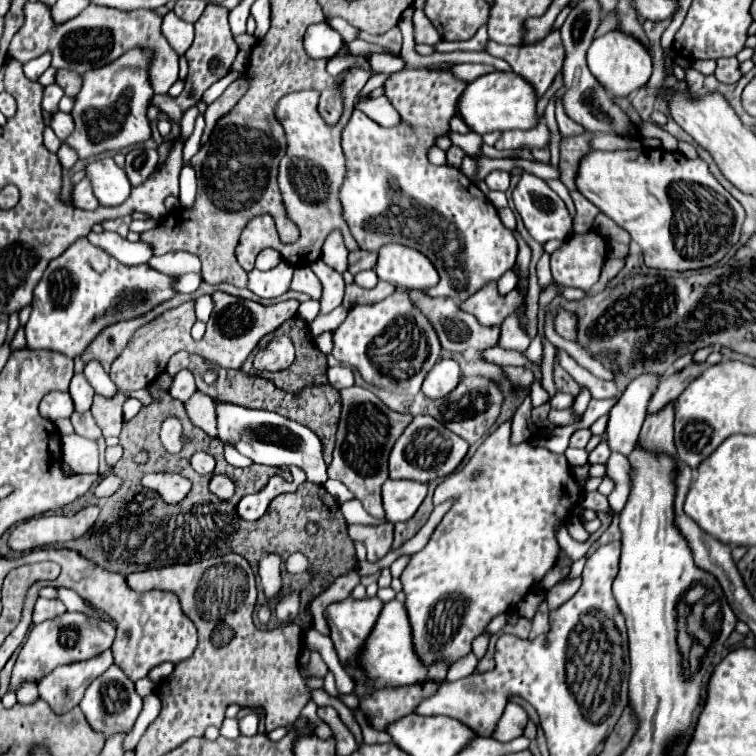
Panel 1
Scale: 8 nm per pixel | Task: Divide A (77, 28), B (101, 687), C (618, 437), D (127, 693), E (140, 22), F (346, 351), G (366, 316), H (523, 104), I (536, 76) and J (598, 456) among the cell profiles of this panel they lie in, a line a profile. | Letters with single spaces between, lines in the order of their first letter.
A E
B D
C
F G
H
I
J

